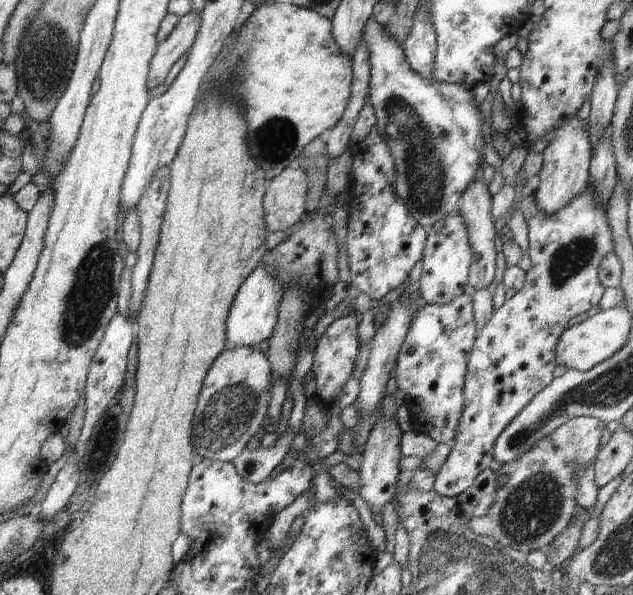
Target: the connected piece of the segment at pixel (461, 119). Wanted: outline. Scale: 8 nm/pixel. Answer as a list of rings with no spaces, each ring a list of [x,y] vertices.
[[[371,16],[362,32],[362,40],[366,42],[370,58],[368,98],[374,108],[378,133],[382,134],[394,160],[398,176],[396,193],[405,201],[409,214],[429,231],[457,210],[459,198],[474,180],[475,172],[480,166],[479,156],[488,140],[482,129],[484,116],[475,105],[469,88],[465,89],[457,83],[430,81],[415,72],[406,61],[402,44],[389,35],[385,27]]]

